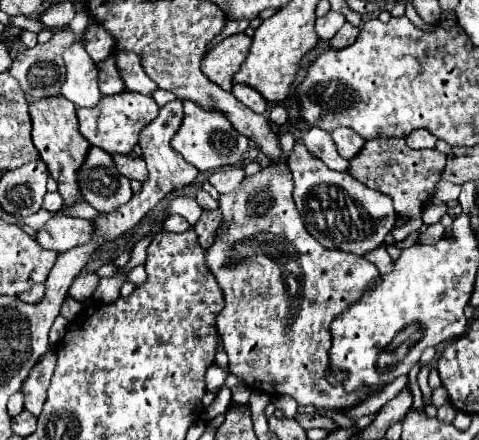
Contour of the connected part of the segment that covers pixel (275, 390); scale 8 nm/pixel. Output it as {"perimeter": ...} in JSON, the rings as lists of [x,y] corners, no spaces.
{"perimeter":[[[284,134],[280,142],[282,160],[278,160],[278,164],[268,164],[254,176],[244,176],[234,192],[220,194],[222,222],[216,230],[214,244],[204,256],[206,266],[218,280],[226,300],[224,310],[216,318],[216,326],[224,340],[230,372],[250,390],[266,392],[268,396],[292,396],[298,404],[312,404],[314,408],[348,410],[358,406],[358,400],[364,402],[366,398],[362,398],[362,392],[348,394],[342,390],[342,384],[326,382],[326,376],[330,374],[330,324],[344,308],[356,304],[374,288],[380,272],[366,258],[354,256],[352,252],[328,250],[308,234],[292,200],[294,180],[286,166],[286,156],[296,140],[292,134]]]}

